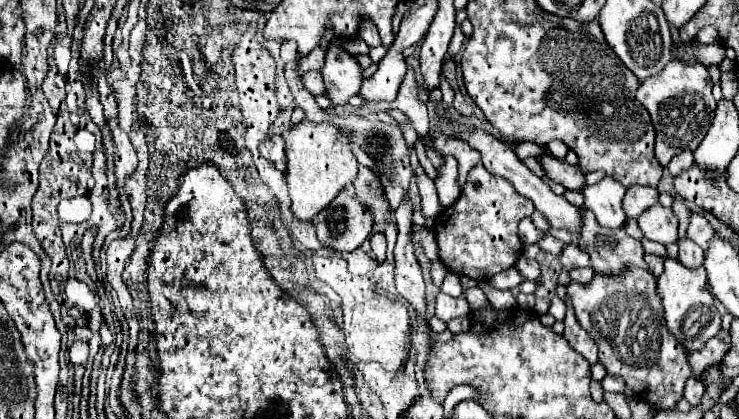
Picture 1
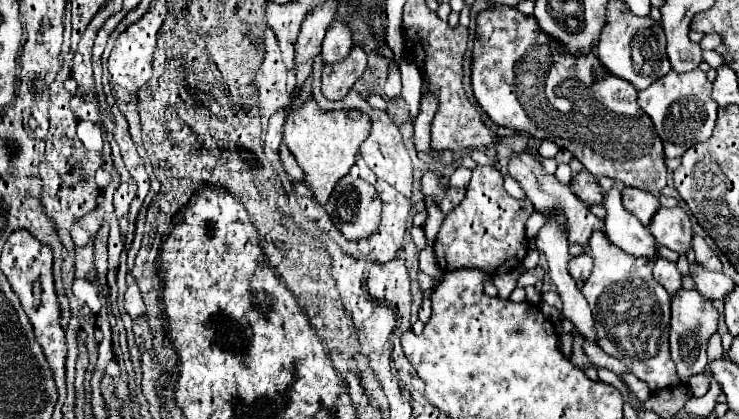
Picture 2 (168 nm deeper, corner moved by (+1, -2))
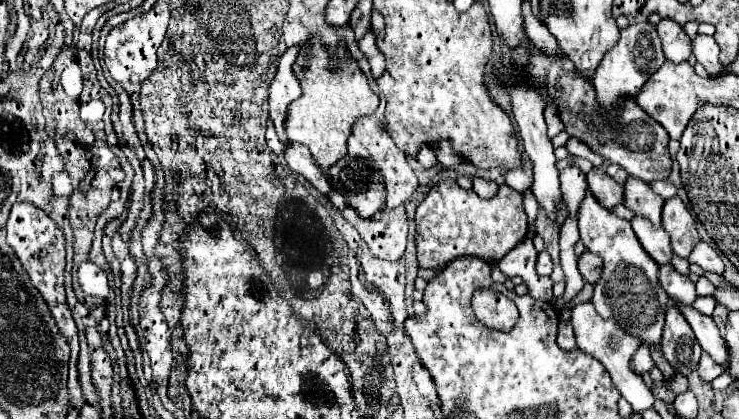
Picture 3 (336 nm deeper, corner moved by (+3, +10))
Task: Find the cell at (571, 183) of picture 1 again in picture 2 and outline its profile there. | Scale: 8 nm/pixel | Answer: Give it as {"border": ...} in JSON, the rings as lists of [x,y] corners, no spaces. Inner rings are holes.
{"border":[[[582,170],[582,172],[578,172],[578,174],[572,176],[570,190],[572,190],[586,206],[592,206],[592,204],[600,204],[600,202],[602,202],[602,190],[600,190],[596,178],[590,176],[590,172],[586,172],[586,170]]]}

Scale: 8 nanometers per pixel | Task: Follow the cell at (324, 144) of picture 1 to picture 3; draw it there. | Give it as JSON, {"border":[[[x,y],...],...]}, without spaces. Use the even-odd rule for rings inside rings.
{"border":[[[310,36],[308,42],[298,44],[298,48],[300,48],[300,52],[296,56],[296,64],[292,66],[292,70],[296,72],[296,78],[300,80],[302,96],[290,104],[286,134],[288,134],[290,142],[304,144],[312,152],[312,156],[320,164],[320,168],[326,172],[334,162],[338,162],[346,154],[346,140],[350,136],[350,128],[352,128],[354,120],[360,116],[372,114],[378,108],[378,96],[370,90],[364,72],[360,70],[358,62],[348,52],[344,40],[338,42],[338,46],[334,50],[328,50],[328,46],[322,42],[322,38]]]}

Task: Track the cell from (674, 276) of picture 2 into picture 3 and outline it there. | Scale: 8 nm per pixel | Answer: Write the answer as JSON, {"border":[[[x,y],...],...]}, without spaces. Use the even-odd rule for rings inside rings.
{"border":[[[670,264],[660,268],[660,286],[674,300],[682,300],[684,304],[692,304],[696,300],[694,282],[688,276],[678,274]]]}

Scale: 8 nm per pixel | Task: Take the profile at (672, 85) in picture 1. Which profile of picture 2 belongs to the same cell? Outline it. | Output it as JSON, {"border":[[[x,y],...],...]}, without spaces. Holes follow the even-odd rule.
{"border":[[[700,68],[690,72],[670,70],[646,90],[638,92],[638,106],[652,118],[664,144],[666,158],[682,156],[696,142],[706,142],[716,124],[716,102],[712,100],[712,82]]]}

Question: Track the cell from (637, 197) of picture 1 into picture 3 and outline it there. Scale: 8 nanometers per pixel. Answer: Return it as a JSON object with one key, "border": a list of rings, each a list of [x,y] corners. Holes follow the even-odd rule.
{"border":[[[630,176],[624,182],[624,190],[626,190],[624,206],[628,206],[636,216],[648,218],[654,226],[662,224],[660,216],[662,216],[664,200],[658,194],[654,194],[646,182]]]}

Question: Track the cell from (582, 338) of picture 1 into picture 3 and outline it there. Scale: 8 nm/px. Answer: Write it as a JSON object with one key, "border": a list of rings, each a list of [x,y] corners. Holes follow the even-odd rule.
{"border":[[[640,346],[638,352],[634,354],[632,362],[634,362],[634,370],[636,370],[638,374],[642,374],[642,372],[650,372],[650,370],[654,368],[654,360],[650,358],[648,346]]]}

